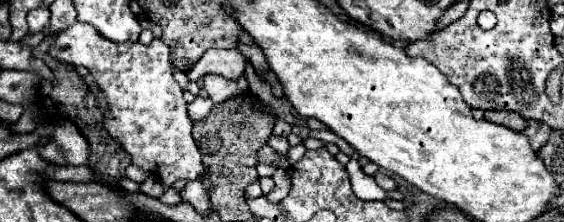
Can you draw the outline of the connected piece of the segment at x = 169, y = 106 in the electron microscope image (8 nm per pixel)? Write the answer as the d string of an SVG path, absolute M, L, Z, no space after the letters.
M77 22L58 33L58 37L50 45L48 53L50 53L50 57L54 57L62 63L80 65L80 67L86 67L90 71L96 85L106 95L106 101L110 107L108 113L104 113L104 127L108 129L110 137L126 153L130 153L134 165L160 177L160 181L168 187L178 179L190 181L190 179L200 177L200 173L206 173L206 165L202 163L200 149L192 137L192 121L188 121L186 101L182 97L182 89L176 83L172 69L170 69L168 47L160 39L154 39L150 45L112 43L112 41L104 41L90 25L82 25L82 23Z

